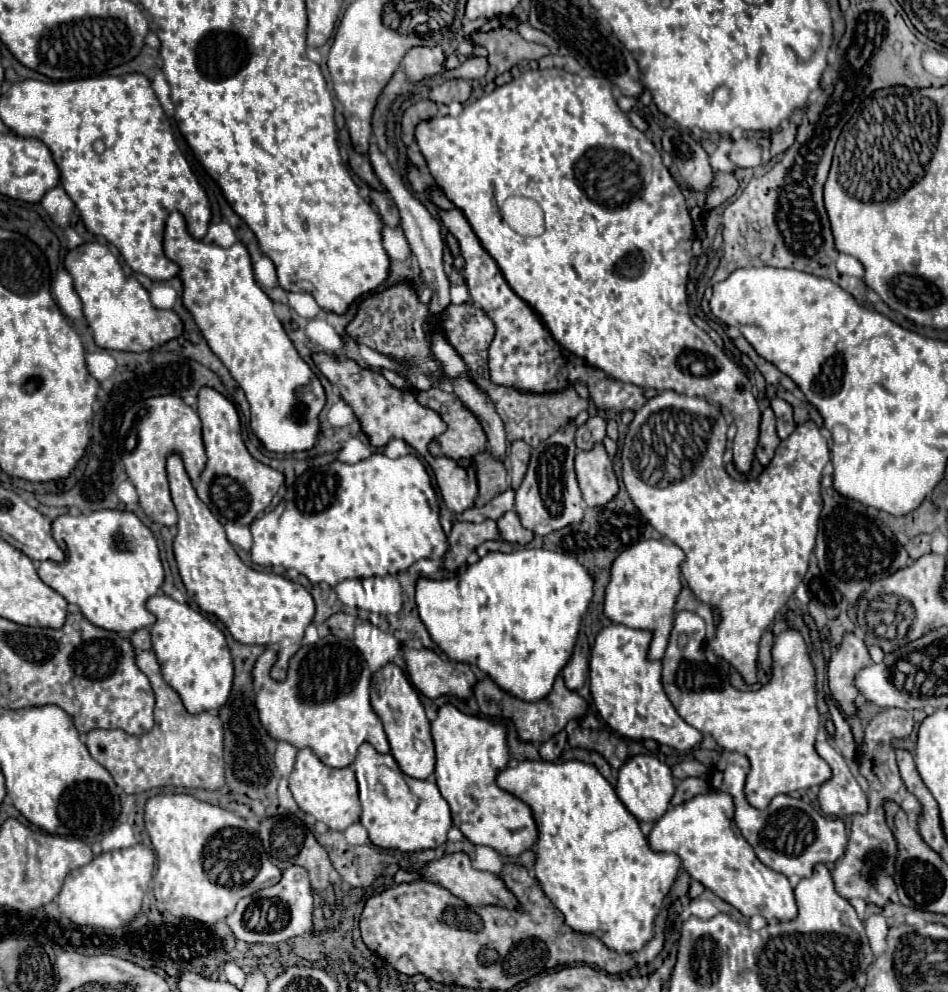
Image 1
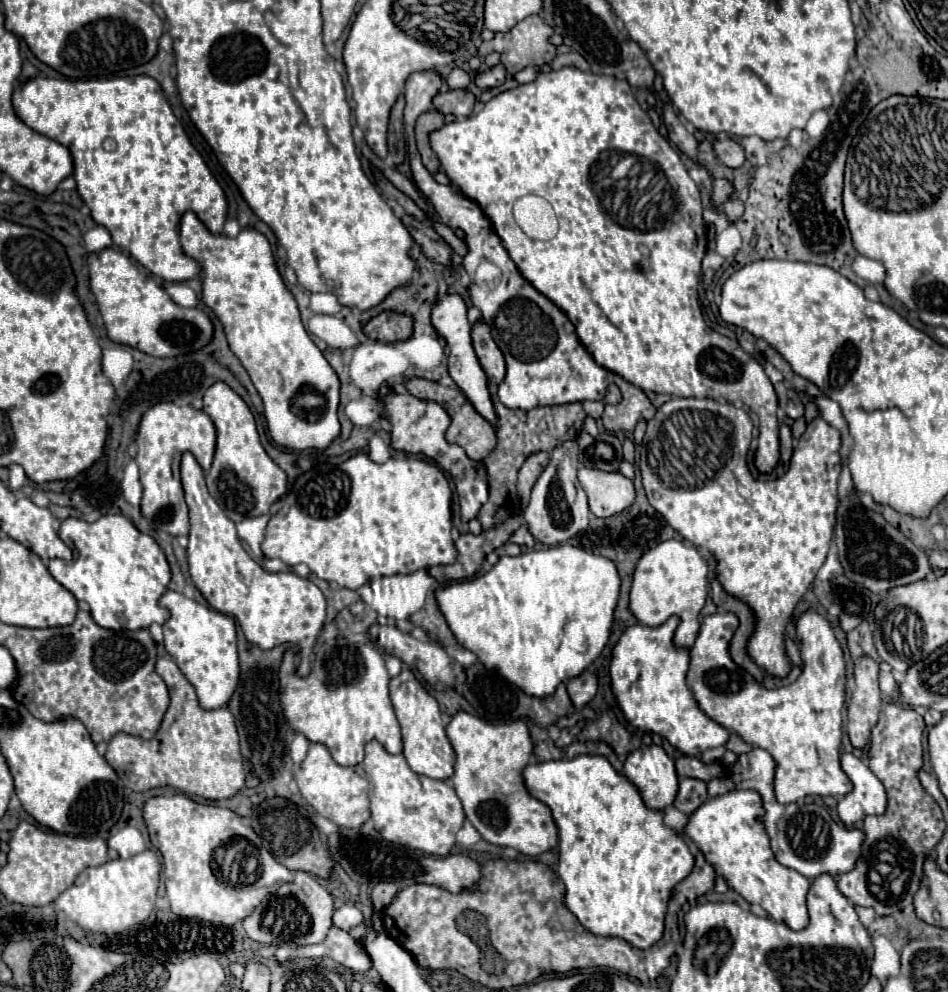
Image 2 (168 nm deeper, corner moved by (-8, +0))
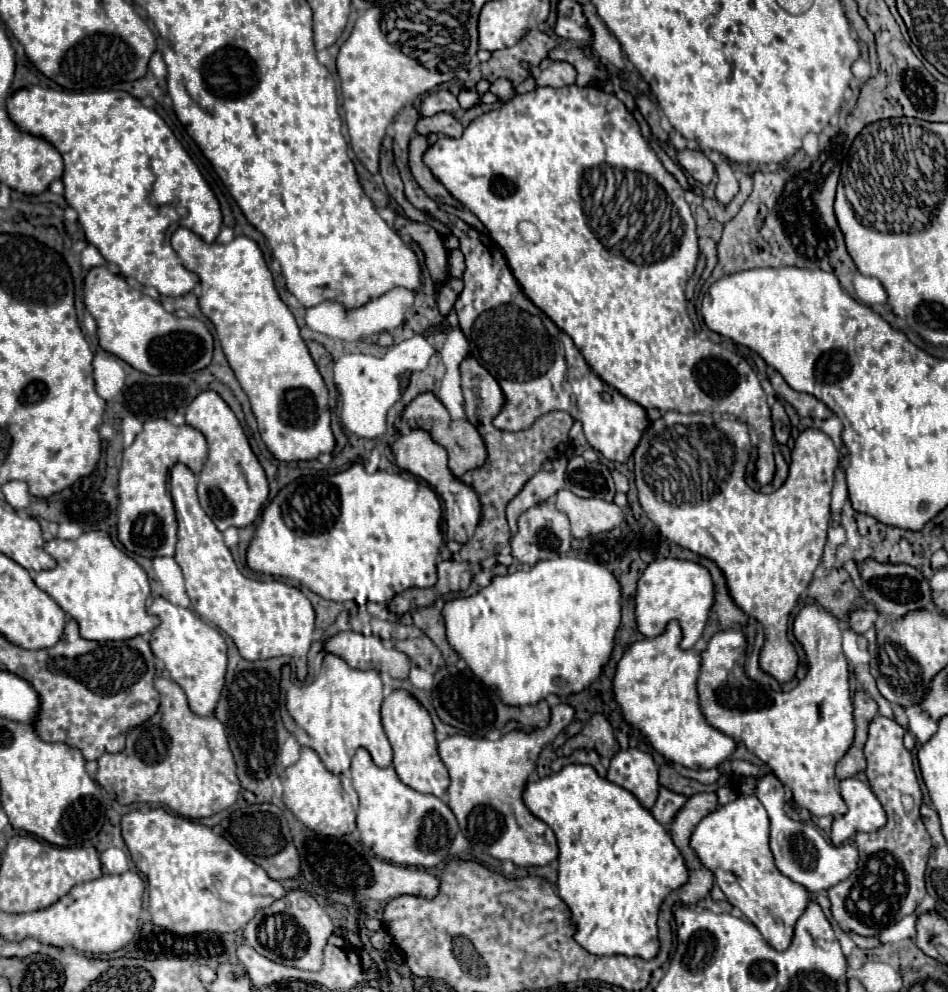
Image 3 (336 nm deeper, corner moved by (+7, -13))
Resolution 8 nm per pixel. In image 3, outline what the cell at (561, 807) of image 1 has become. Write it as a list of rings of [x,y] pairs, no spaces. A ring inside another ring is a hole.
[[[566,765],[562,771],[558,773],[552,773],[550,777],[544,777],[544,779],[538,779],[534,783],[528,783],[526,785],[526,791],[524,791],[524,803],[526,807],[538,817],[542,819],[544,823],[548,823],[554,833],[556,833],[556,839],[558,839],[558,849],[560,849],[560,855],[558,855],[558,895],[564,899],[564,903],[570,907],[572,911],[572,919],[576,923],[576,935],[574,939],[584,947],[588,949],[590,953],[594,955],[626,955],[626,957],[642,957],[642,959],[652,959],[658,955],[660,951],[660,941],[658,941],[658,927],[656,927],[656,919],[658,919],[658,909],[662,905],[662,901],[666,899],[668,893],[672,893],[674,889],[682,887],[686,881],[688,881],[688,869],[684,865],[684,857],[680,853],[680,849],[672,843],[672,837],[670,833],[666,831],[664,825],[660,825],[654,815],[630,793],[626,791],[624,787],[620,785],[614,785],[610,783],[608,779],[602,779],[594,767],[590,765]]]

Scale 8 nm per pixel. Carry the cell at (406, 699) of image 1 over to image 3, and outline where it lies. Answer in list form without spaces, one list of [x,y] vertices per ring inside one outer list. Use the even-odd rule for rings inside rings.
[[[398,689],[392,691],[382,703],[382,725],[394,749],[394,769],[400,781],[420,793],[442,797],[450,785],[450,777],[438,755],[438,741],[434,737],[430,713],[408,691]]]

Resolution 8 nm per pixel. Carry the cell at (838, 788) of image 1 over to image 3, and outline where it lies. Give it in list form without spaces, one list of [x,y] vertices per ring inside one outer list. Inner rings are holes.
[[[850,777],[840,781],[840,791],[848,805],[848,813],[836,817],[832,823],[830,839],[834,845],[842,845],[848,837],[854,837],[860,831],[878,831],[886,825],[886,811],[870,785]]]

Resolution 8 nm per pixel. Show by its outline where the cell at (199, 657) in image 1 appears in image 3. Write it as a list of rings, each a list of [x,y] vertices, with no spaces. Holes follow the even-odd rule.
[[[156,597],[148,607],[148,613],[160,619],[160,625],[152,631],[152,639],[150,639],[150,647],[154,655],[164,663],[172,681],[176,681],[184,689],[190,709],[196,715],[214,713],[216,703],[220,699],[220,691],[224,687],[224,675],[228,665],[228,657],[226,657],[228,647],[224,637],[216,627],[204,623],[192,609],[174,605],[164,597]]]

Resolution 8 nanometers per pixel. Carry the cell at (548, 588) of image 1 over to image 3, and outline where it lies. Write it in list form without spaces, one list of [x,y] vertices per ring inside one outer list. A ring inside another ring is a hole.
[[[556,557],[536,563],[528,571],[494,577],[488,587],[472,597],[444,605],[446,635],[484,685],[496,689],[504,705],[534,705],[548,695],[568,697],[586,689],[608,663],[614,635],[622,617],[622,589],[618,579],[602,565],[574,557]]]

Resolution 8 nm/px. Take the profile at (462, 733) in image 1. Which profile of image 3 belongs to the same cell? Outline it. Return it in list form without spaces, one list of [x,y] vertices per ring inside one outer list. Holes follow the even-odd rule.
[[[556,705],[552,707],[552,721],[544,729],[530,729],[530,731],[510,731],[496,741],[485,737],[470,737],[469,735],[452,735],[438,743],[440,757],[450,773],[450,787],[448,787],[448,807],[454,811],[460,831],[470,841],[470,845],[476,851],[486,851],[488,855],[500,859],[500,861],[512,861],[514,865],[548,865],[558,857],[558,845],[554,831],[534,817],[528,807],[524,805],[522,793],[530,779],[530,775],[536,771],[536,761],[540,757],[542,747],[546,741],[552,741],[574,717],[574,709],[570,705]]]

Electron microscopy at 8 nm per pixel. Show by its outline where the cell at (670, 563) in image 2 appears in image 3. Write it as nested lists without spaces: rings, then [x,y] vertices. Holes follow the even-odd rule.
[[[662,559],[652,563],[652,567],[648,567],[648,571],[644,571],[644,575],[640,577],[636,591],[638,629],[646,637],[658,637],[664,633],[668,621],[676,619],[684,631],[680,647],[692,649],[694,643],[702,637],[712,605],[714,605],[714,583],[704,565],[682,559]]]

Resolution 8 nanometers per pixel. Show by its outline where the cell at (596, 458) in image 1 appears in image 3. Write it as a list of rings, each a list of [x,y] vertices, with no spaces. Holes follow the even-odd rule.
[[[568,489],[556,493],[554,505],[568,515],[572,537],[576,539],[586,539],[590,535],[610,531],[624,519],[622,509],[616,503],[604,503],[602,499],[580,499]]]

